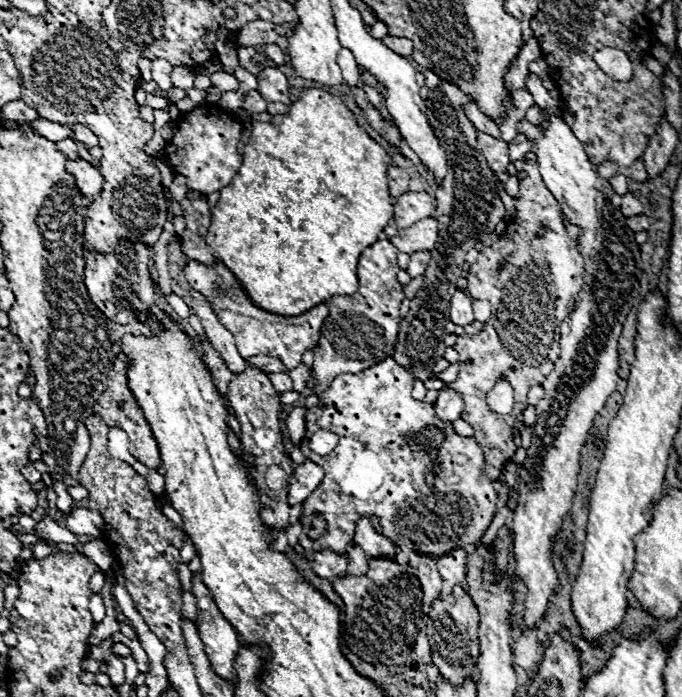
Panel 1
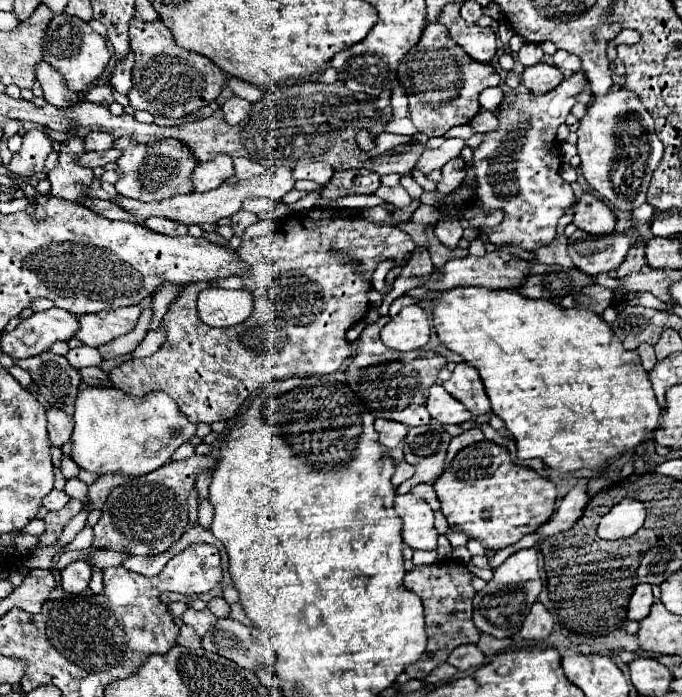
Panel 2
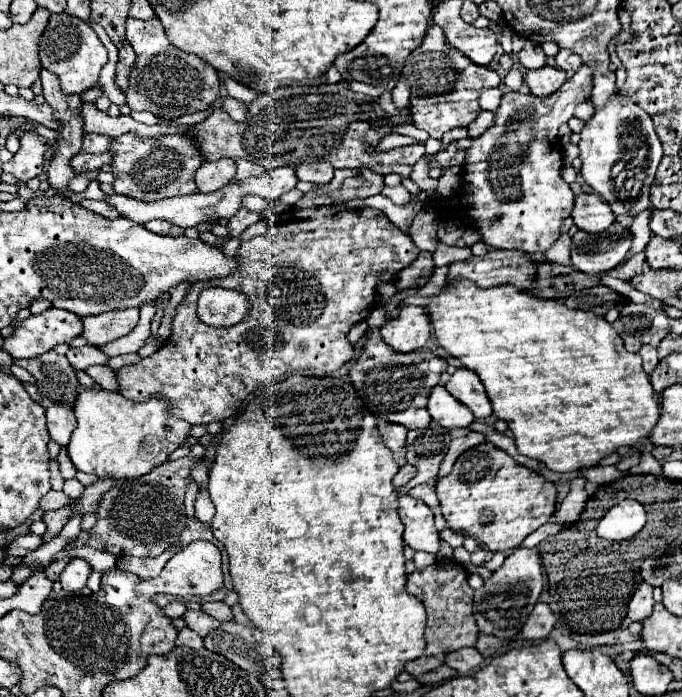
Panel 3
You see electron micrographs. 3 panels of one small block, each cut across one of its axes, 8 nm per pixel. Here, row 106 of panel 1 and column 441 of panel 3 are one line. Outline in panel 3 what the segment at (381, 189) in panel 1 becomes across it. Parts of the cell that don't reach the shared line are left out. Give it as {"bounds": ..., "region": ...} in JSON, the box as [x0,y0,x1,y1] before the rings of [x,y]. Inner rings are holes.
{"bounds":[408,280,660,472],"region":[[[450,280],[450,284],[438,296],[410,296],[408,302],[428,308],[430,320],[432,320],[432,326],[434,326],[434,332],[436,332],[436,338],[438,338],[438,344],[448,352],[448,356],[454,356],[454,358],[460,358],[460,360],[468,362],[466,368],[478,374],[478,378],[482,380],[482,384],[486,388],[486,394],[488,394],[488,398],[492,402],[494,414],[500,420],[508,422],[510,430],[514,432],[518,452],[522,456],[528,456],[528,458],[534,458],[534,460],[546,464],[554,472],[574,472],[574,470],[596,466],[604,456],[612,454],[618,446],[622,446],[622,444],[632,446],[634,442],[638,442],[638,438],[648,436],[648,432],[658,422],[660,406],[658,406],[658,402],[654,402],[654,388],[650,386],[648,374],[642,370],[640,354],[626,352],[624,342],[616,334],[612,324],[608,324],[602,316],[596,316],[594,312],[572,310],[572,308],[566,308],[558,300],[534,298],[532,294],[528,294],[524,290],[518,290],[518,288],[510,286],[510,284],[502,284],[502,286],[494,286],[494,288],[478,288],[470,280]]]}

